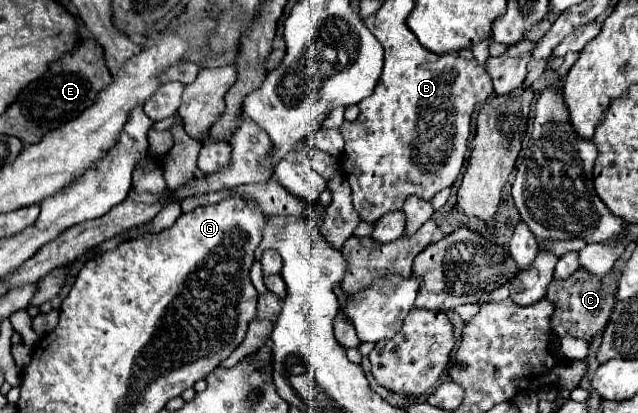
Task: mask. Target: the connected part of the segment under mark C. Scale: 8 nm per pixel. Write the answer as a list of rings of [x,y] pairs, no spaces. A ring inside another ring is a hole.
[[[581,267],[563,281],[551,281],[547,287],[547,299],[553,301],[557,307],[551,319],[553,331],[559,337],[577,337],[591,343],[595,335],[603,333],[611,309],[615,305],[615,295],[617,295],[617,269],[611,269],[607,275],[597,277]]]

